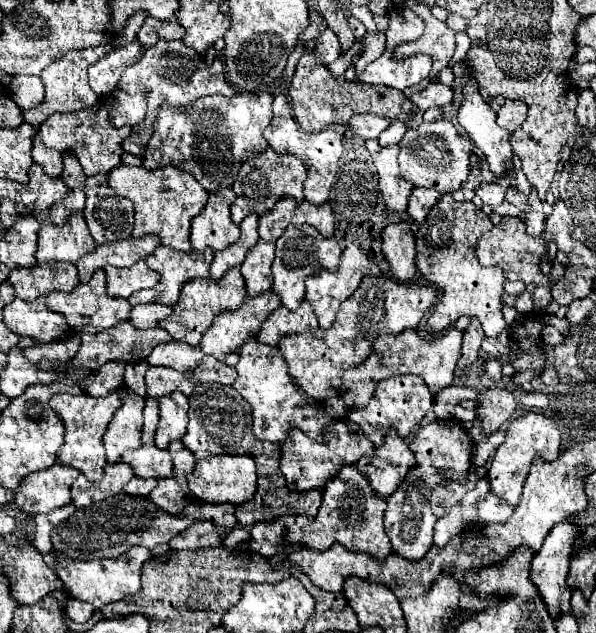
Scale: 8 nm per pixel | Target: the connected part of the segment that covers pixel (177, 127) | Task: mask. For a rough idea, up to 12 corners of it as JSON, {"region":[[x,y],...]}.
{"region":[[272,94],[162,106],[142,166],[206,192],[262,154]]}

